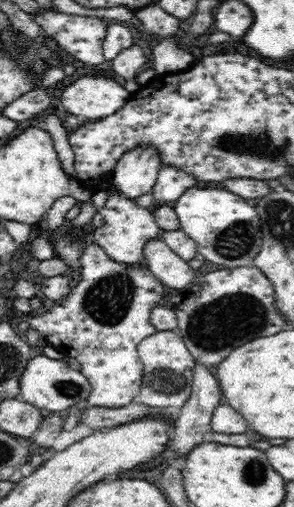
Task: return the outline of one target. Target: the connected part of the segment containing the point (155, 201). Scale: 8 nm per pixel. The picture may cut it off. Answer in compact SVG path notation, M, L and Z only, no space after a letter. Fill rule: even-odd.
M163 166L159 170L157 180L152 190L152 208L162 205L173 204L180 198L184 190L192 188L196 184L196 179L176 169Z

